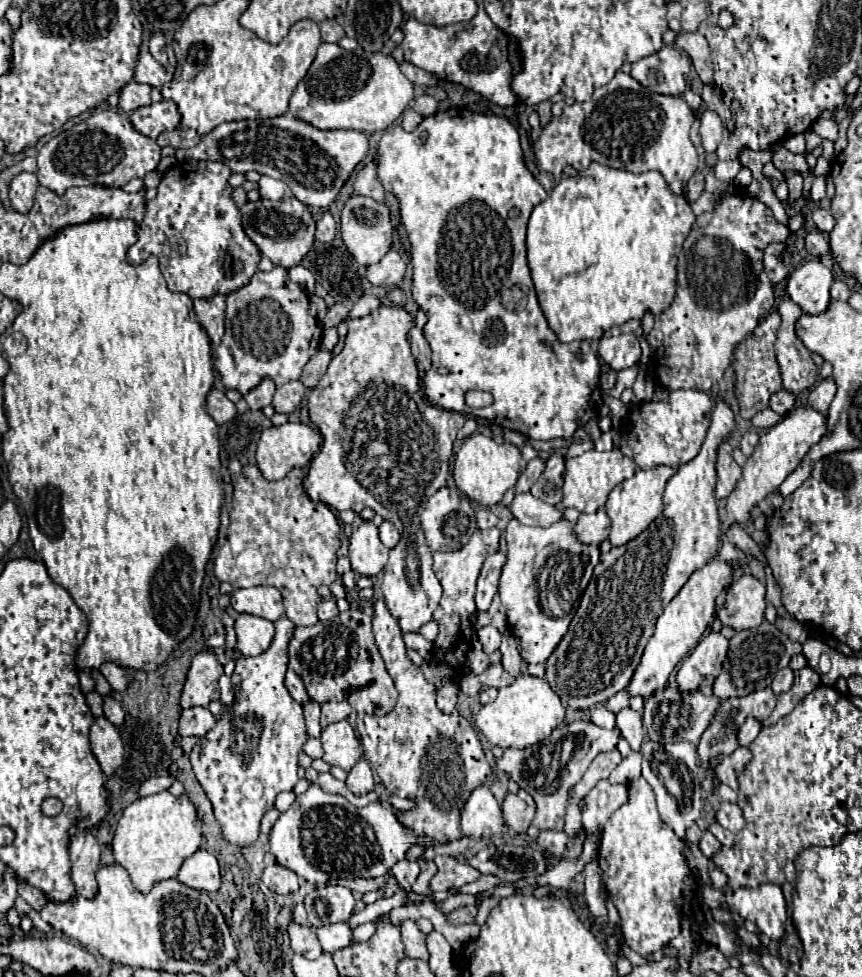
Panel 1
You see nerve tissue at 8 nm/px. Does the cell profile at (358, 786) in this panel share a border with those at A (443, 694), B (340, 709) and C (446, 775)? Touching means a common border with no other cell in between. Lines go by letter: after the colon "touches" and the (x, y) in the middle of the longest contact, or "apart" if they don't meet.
A: apart
B: apart
C: touches (369, 766)

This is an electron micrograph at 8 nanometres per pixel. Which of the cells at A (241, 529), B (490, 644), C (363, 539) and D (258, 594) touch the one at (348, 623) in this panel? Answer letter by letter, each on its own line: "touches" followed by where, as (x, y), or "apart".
A: touches (306, 625)
B: apart
C: apart
D: apart

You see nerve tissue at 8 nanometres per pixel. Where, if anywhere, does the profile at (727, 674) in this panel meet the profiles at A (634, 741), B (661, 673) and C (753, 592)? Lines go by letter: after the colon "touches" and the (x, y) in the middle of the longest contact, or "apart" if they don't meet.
A: apart
B: apart
C: touches (750, 628)

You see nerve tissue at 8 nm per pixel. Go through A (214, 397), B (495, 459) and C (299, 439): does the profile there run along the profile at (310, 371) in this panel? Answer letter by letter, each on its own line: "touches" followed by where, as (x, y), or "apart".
A: apart
B: apart
C: apart

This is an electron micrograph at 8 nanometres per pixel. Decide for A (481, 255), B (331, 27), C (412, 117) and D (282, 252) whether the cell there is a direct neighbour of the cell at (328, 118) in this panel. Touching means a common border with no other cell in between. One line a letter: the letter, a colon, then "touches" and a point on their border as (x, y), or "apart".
A: touches (389, 127)
B: touches (330, 42)
C: touches (402, 113)
D: apart

